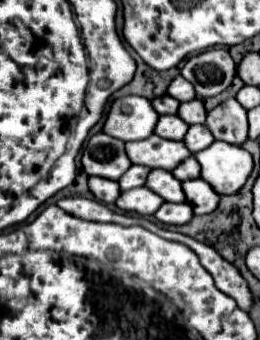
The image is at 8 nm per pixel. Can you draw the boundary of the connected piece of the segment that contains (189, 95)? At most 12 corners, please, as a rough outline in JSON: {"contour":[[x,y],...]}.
{"contour":[[182,75],[168,85],[166,93],[182,101],[196,99],[196,91]]}

